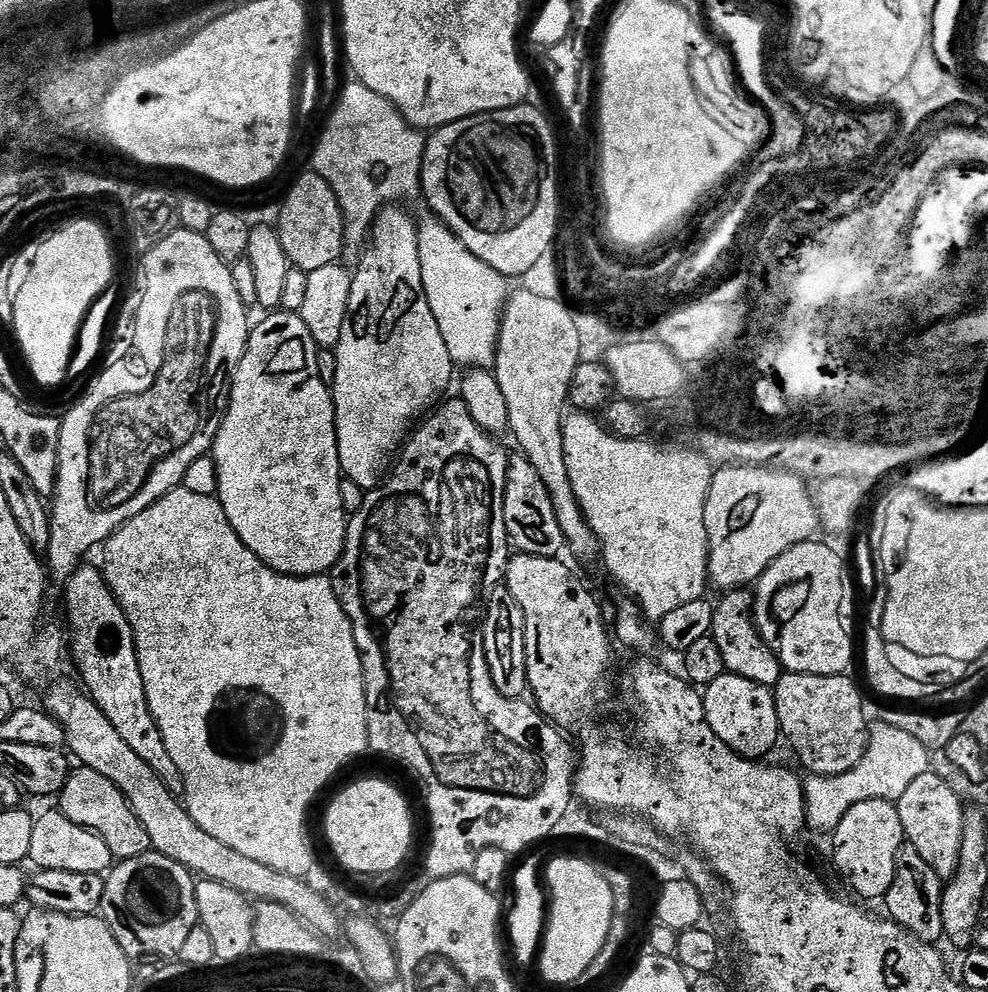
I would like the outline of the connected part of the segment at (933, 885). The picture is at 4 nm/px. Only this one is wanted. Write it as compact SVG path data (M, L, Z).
M907 842L898 850L898 862L894 870L894 886L885 894L882 904L888 907L887 919L892 920L902 930L914 934L922 942L933 946L945 939L946 933L942 922L942 898L945 885L938 874L930 870L930 866L918 855L918 850Z

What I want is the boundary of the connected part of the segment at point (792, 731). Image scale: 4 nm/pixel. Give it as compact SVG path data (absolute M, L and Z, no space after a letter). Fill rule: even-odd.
M785 671L774 689L778 722L783 739L800 755L800 764L805 773L813 776L837 776L846 774L862 762L868 749L870 719L864 713L864 696L860 688L851 680L851 675L819 676Z

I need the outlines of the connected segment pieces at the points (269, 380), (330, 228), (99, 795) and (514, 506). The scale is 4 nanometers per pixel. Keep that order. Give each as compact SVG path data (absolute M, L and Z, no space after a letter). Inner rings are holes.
M273 311L260 325L253 327L248 334L248 345L242 354L242 362L236 368L232 376L232 387L228 393L228 409L224 415L222 426L216 435L216 441L212 443L210 453L218 470L218 490L216 496L219 499L222 510L226 510L226 518L230 518L230 526L258 554L258 558L266 566L274 571L287 576L323 576L331 573L344 552L344 539L348 536L348 522L350 516L345 512L342 504L342 473L340 471L340 459L338 458L338 438L336 437L336 407L332 401L332 389L318 374L318 358L320 352L317 344L310 334L310 328L300 316L299 312Z
M314 170L304 172L292 184L288 197L279 205L278 227L286 258L293 268L301 268L309 273L322 266L337 263L340 255L346 252L344 239L344 211L334 194L334 190Z
M83 766L77 769L77 772L76 769L69 771L68 781L58 793L58 801L60 800L58 811L66 818L70 818L70 822L98 834L98 838L102 838L102 842L110 846L112 855L117 861L129 860L149 852L152 848L150 834L146 834L138 814L134 814L122 790L118 790L118 786L110 782L110 778L102 778L98 770L90 770Z
M523 456L513 457L509 461L504 481L503 520L511 545L519 553L555 559L565 551L565 536L558 523L549 490L542 478L538 477L534 466Z

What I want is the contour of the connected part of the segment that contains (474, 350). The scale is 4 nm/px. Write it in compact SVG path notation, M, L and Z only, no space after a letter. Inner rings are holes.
M439 219L419 221L420 237L418 238L418 254L422 258L422 284L424 293L430 302L430 310L434 310L434 318L438 318L438 330L442 330L442 339L446 342L446 350L450 350L453 365L464 367L464 370L488 370L496 363L496 343L500 337L500 317L504 314L504 306L510 295L510 280L493 268L485 268L486 262L470 250Z

